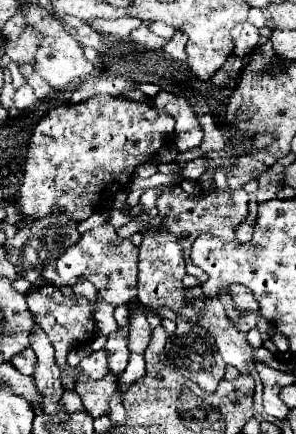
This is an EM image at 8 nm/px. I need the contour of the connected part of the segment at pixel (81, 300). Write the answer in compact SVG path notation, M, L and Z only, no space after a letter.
M43 285L43 287L35 287L33 291L27 293L27 303L29 303L29 311L33 315L37 315L37 323L41 323L41 327L45 327L45 333L49 335L51 343L55 345L55 361L65 377L67 375L67 353L73 347L85 345L93 333L93 327L95 327L89 299L83 295L77 295L77 293L63 295L57 287Z

